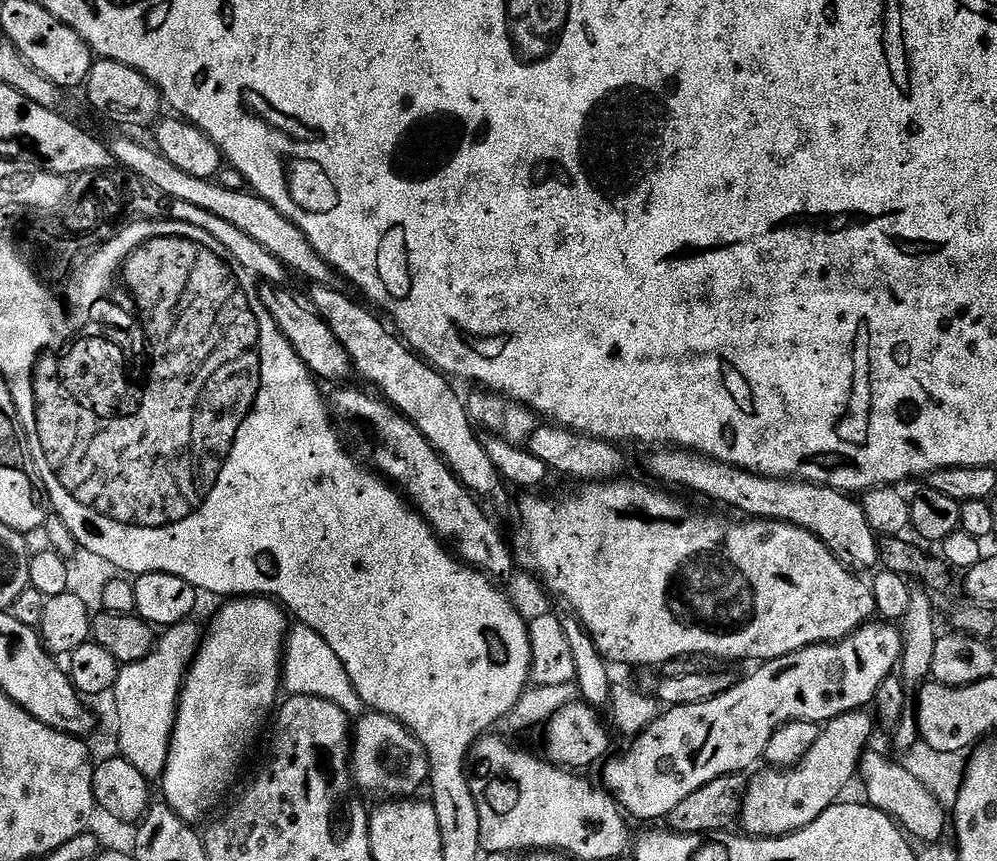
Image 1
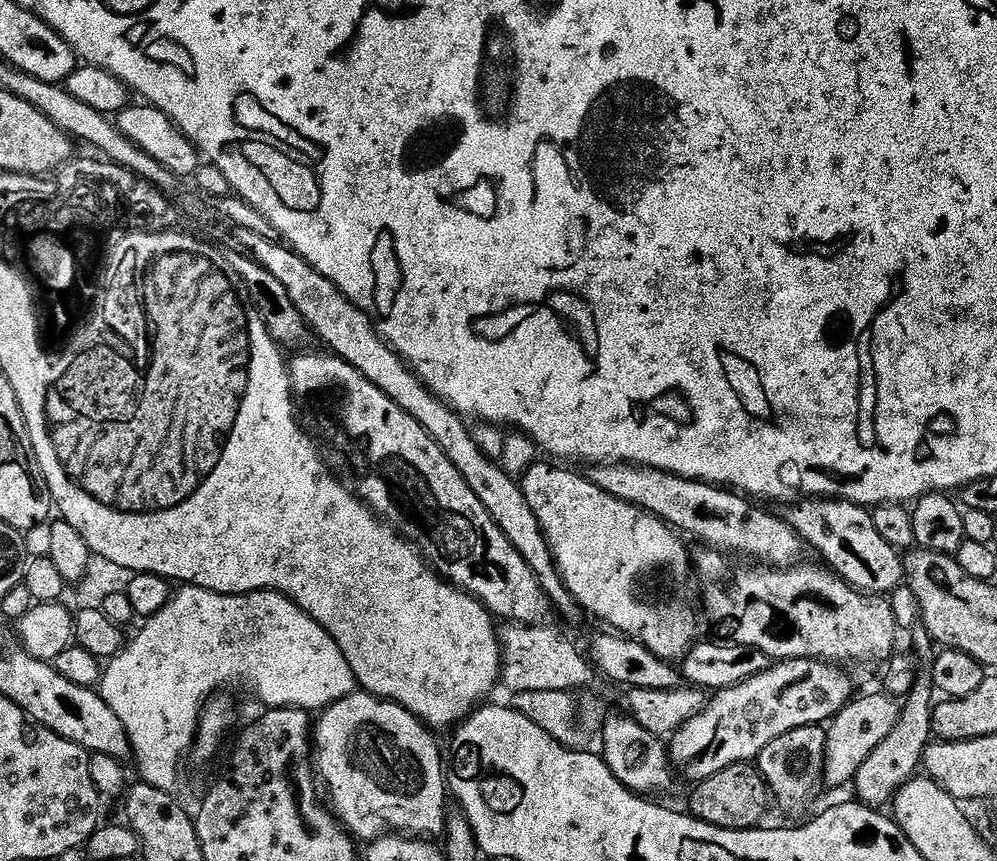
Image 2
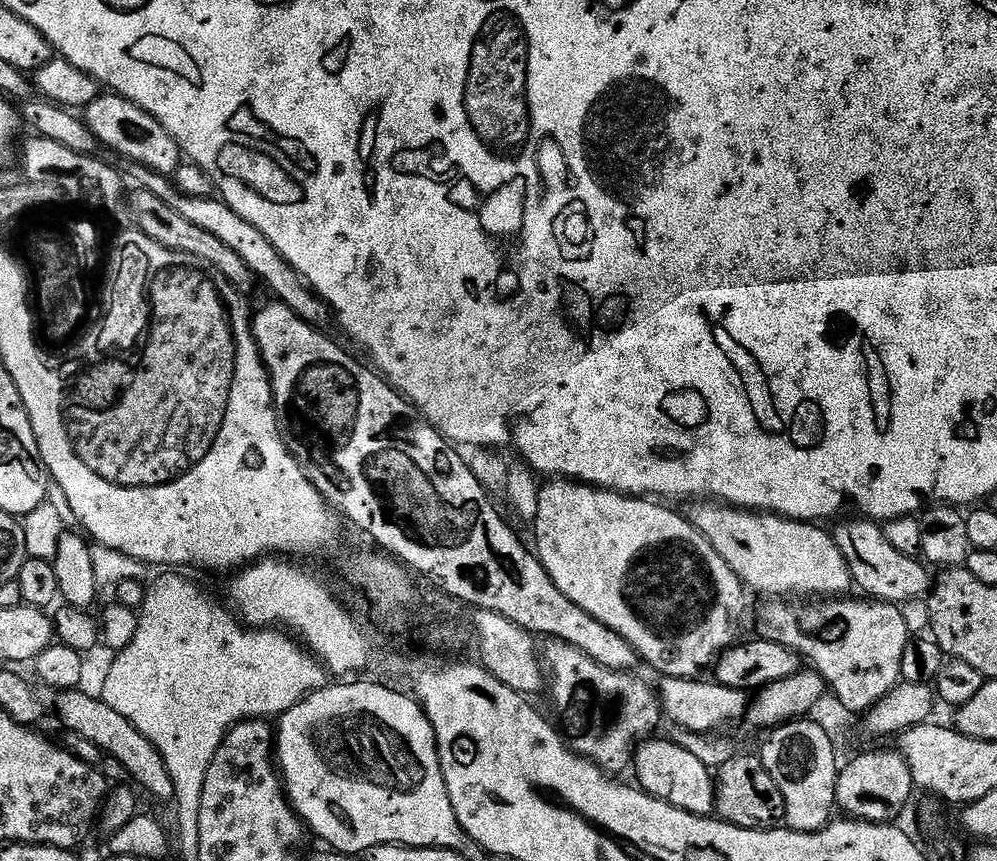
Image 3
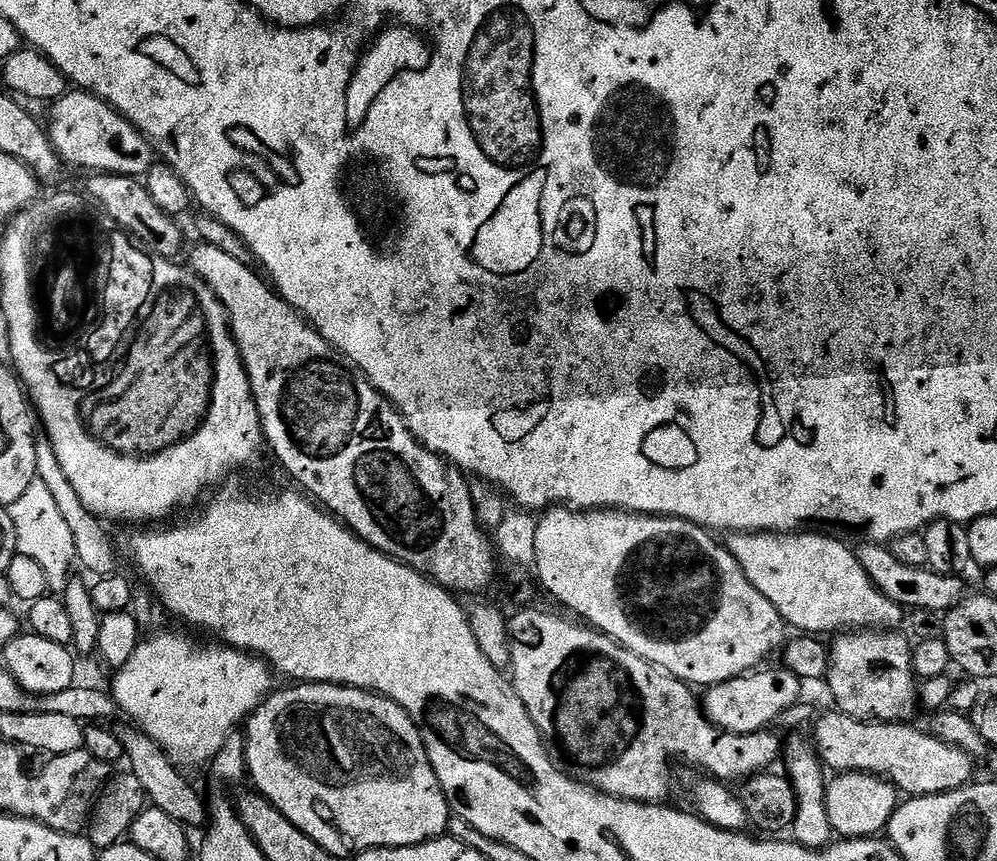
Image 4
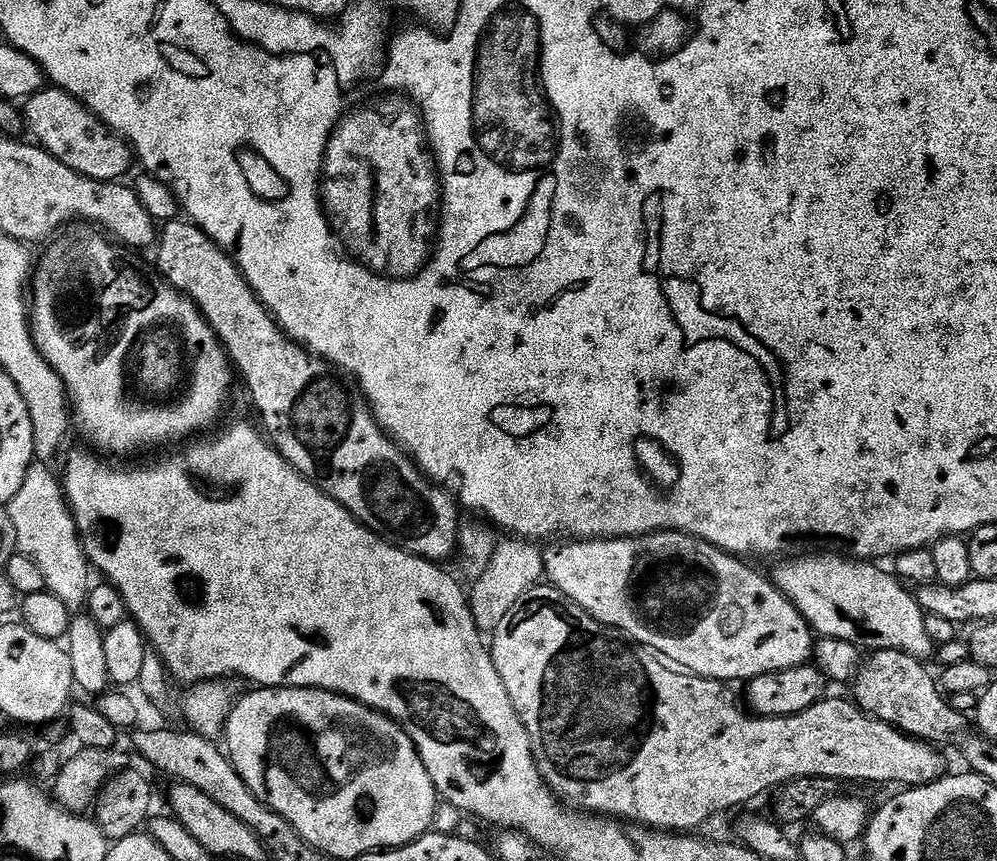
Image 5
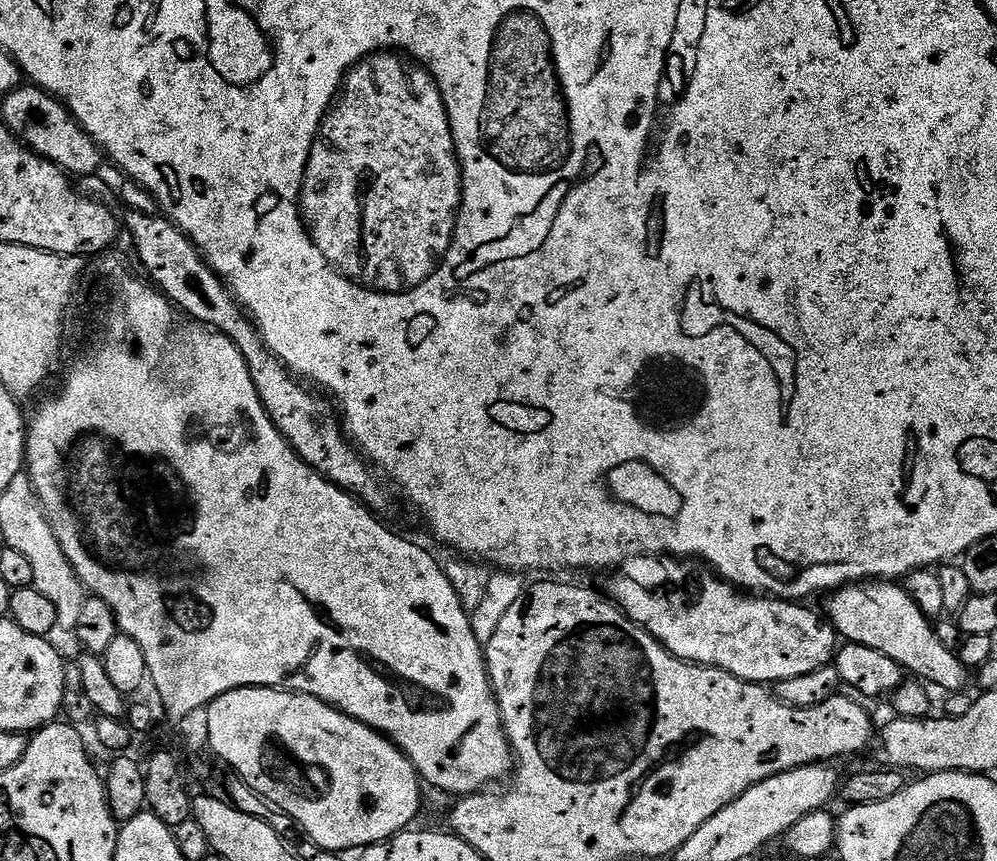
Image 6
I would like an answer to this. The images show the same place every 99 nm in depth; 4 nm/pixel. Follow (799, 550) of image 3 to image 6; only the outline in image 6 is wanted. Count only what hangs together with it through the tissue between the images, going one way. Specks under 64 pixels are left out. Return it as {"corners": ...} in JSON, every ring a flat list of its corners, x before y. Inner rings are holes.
{"corners":[[861,582,850,584,836,589,827,597,828,616,833,628,847,643,860,643,871,650,881,651,887,658,893,659,900,665,905,673,913,672,917,681,931,686,933,689,941,688,944,694,963,692,970,684,970,669,960,660,956,652,946,650,942,642,938,642,938,634,933,621,918,610,914,598,899,583,896,582]]}

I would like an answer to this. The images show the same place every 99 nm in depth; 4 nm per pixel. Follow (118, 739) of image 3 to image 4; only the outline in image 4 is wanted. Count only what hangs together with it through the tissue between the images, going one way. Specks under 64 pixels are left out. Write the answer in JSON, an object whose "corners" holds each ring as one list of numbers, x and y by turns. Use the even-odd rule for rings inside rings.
{"corners":[[128,726,128,729,122,732,122,739,127,767,137,776,139,782,142,782,142,789,145,790,151,807,170,814,170,818,174,818,189,829,195,830,199,824,201,827,206,820,206,800,196,793,195,786,184,777,187,775,172,763,172,759,145,732]]}

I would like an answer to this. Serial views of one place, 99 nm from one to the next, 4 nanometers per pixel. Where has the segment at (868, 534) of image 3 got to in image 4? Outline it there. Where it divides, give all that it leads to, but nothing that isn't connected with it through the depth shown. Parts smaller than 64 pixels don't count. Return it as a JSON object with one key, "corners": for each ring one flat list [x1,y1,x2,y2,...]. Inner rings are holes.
{"corners":[[864,542,864,545,858,548,858,555,862,570,866,570,866,574,874,582,874,586,878,586,878,590,882,590,882,594,886,594,886,598,890,598,905,610,921,608,947,614,966,596,963,579,960,576,943,576,929,567,906,566,906,562,898,562,898,558,894,558,891,547]]}

